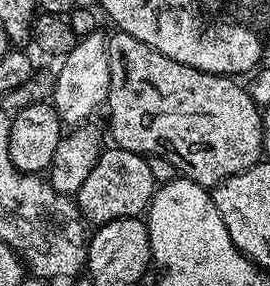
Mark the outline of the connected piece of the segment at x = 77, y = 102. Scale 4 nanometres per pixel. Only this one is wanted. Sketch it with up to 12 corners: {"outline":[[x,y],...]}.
{"outline":[[108,35],[80,37],[54,71],[59,120],[79,128],[107,101]]}

